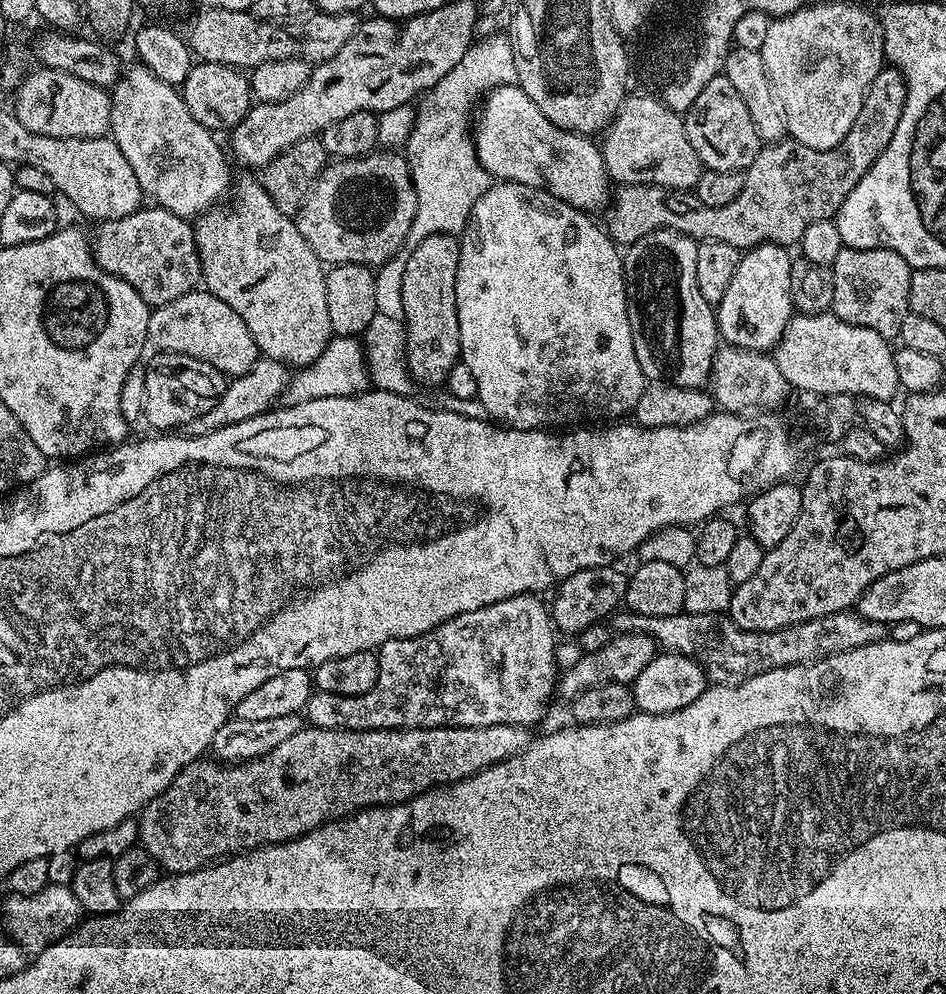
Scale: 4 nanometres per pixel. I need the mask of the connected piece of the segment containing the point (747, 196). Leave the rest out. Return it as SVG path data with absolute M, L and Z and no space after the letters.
M886 66L878 74L878 78L874 78L862 102L862 110L858 110L858 118L854 118L854 126L850 126L850 134L846 134L846 138L842 138L838 146L830 150L814 150L791 138L765 143L754 162L750 162L750 166L743 171L744 181L738 198L734 198L734 202L726 206L707 209L707 239L726 242L741 250L757 248L759 244L799 245L806 226L833 219L842 202L846 202L850 190L854 190L854 186L862 182L862 174L866 174L866 170L874 166L882 150L890 146L890 138L894 138L894 130L898 130L898 118L902 118L902 106L906 106L907 93L908 88L902 74L897 68Z

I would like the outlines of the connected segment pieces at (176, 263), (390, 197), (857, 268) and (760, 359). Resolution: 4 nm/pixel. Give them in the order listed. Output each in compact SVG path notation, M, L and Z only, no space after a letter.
M141 206L137 212L126 218L106 220L97 223L95 228L96 233L91 233L90 243L96 264L102 270L130 282L130 286L138 290L138 294L149 306L174 302L174 298L182 298L201 283L196 234L193 225L185 217L176 216L170 210L159 206Z
M396 150L336 158L312 184L294 219L302 238L325 265L384 264L412 232L418 205L407 159Z
M843 248L830 266L834 274L834 302L831 315L854 326L866 326L895 341L909 314L910 278L914 269L889 248Z
M731 346L716 349L710 391L717 409L737 414L749 410L780 410L790 395L786 378L782 378L782 370L778 370L775 359L768 352L751 352Z

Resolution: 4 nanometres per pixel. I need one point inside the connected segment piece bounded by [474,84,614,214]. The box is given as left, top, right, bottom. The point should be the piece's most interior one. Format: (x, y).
(514, 141)

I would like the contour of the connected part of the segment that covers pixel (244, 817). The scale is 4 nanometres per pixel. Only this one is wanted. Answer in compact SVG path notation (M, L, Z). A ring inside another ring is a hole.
M503 724L502 726L466 726L465 728L383 728L382 730L326 730L325 728L313 728L303 726L296 734L291 735L286 742L279 743L268 754L262 754L253 760L243 762L221 762L215 758L201 758L193 764L188 764L177 774L174 782L162 794L158 794L146 807L138 813L140 822L139 847L142 847L156 860L159 867L168 874L181 872L197 872L199 868L209 867L229 856L239 856L252 848L261 848L267 844L281 844L287 840L298 838L310 830L314 830L323 824L329 824L331 820L342 820L361 808L379 808L389 804L401 804L412 800L418 794L429 792L431 788L442 788L446 784L453 784L459 780L465 780L467 776L478 774L484 768L500 764L511 756L517 756L527 744L532 743L534 736L528 728Z

